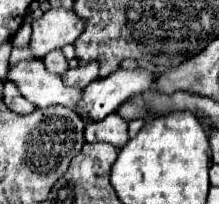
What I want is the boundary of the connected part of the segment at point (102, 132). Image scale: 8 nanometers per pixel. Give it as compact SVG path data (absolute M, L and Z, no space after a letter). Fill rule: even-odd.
M107 115L103 121L97 123L87 123L85 125L85 139L87 143L95 141L105 141L121 149L129 137L127 137L127 121L121 119L121 115Z

